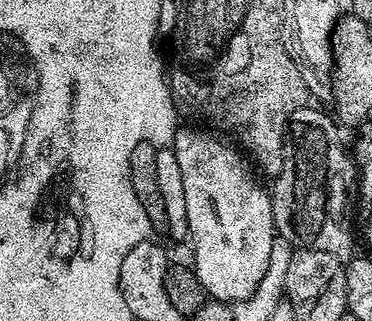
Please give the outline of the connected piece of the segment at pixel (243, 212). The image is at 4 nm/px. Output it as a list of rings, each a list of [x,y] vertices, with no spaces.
[[[180,126],[173,144],[177,166],[181,169],[181,182],[185,184],[187,233],[191,251],[195,254],[193,269],[210,298],[234,305],[253,294],[257,285],[261,285],[261,277],[265,277],[265,268],[269,266],[269,253],[273,253],[273,241],[277,237],[271,197],[268,188],[259,184],[260,176],[238,146],[232,145],[214,130],[199,127]]]

